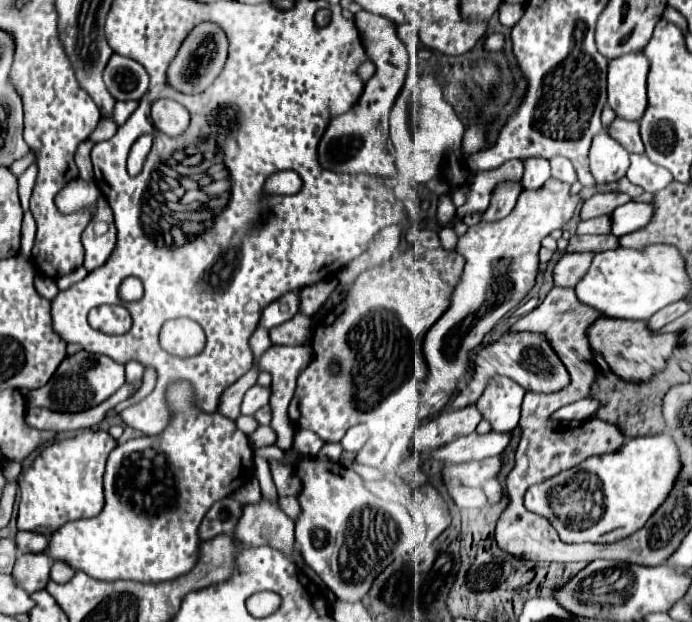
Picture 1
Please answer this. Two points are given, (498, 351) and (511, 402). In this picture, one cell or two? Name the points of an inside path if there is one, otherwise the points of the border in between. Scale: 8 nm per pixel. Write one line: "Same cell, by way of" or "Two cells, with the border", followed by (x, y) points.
Two cells, with the border (476, 405), (477, 400), (484, 394), (485, 388), (488, 388), (490, 381), (496, 377), (510, 378), (510, 381), (515, 381), (526, 393)

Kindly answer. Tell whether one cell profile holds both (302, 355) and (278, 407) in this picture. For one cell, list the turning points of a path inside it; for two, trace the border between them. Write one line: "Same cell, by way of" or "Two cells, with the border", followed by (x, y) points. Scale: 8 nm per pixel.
Same cell, by way of (292, 377), (284, 402)

